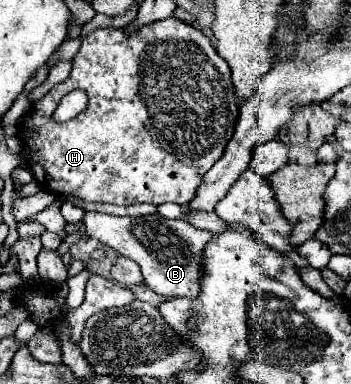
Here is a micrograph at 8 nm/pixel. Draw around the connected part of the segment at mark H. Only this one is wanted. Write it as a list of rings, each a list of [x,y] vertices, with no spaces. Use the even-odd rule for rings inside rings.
[[[171,17],[171,19],[163,19],[151,25],[145,25],[143,29],[139,29],[135,35],[131,35],[129,39],[123,35],[121,29],[113,29],[113,27],[105,27],[105,29],[97,29],[93,33],[89,33],[83,43],[79,53],[73,59],[73,69],[69,73],[69,77],[63,83],[57,83],[43,99],[39,99],[31,111],[23,117],[23,123],[27,121],[33,129],[35,135],[29,139],[27,143],[27,159],[29,159],[29,169],[35,175],[35,179],[39,181],[39,185],[47,191],[53,191],[57,195],[77,195],[83,201],[91,201],[91,203],[113,203],[113,205],[137,205],[137,203],[153,203],[153,205],[161,205],[167,201],[179,203],[179,205],[187,205],[193,195],[197,185],[201,183],[203,175],[221,159],[229,139],[233,137],[233,129],[235,129],[235,121],[237,121],[239,109],[237,109],[237,97],[235,97],[235,89],[231,83],[231,69],[227,65],[227,61],[215,51],[215,47],[211,45],[209,37],[205,37],[199,29]],[[75,89],[83,89],[89,97],[87,109],[83,113],[79,113],[75,119],[67,121],[67,123],[53,123],[51,115],[55,111],[55,107],[59,105],[61,97],[75,91]]]

